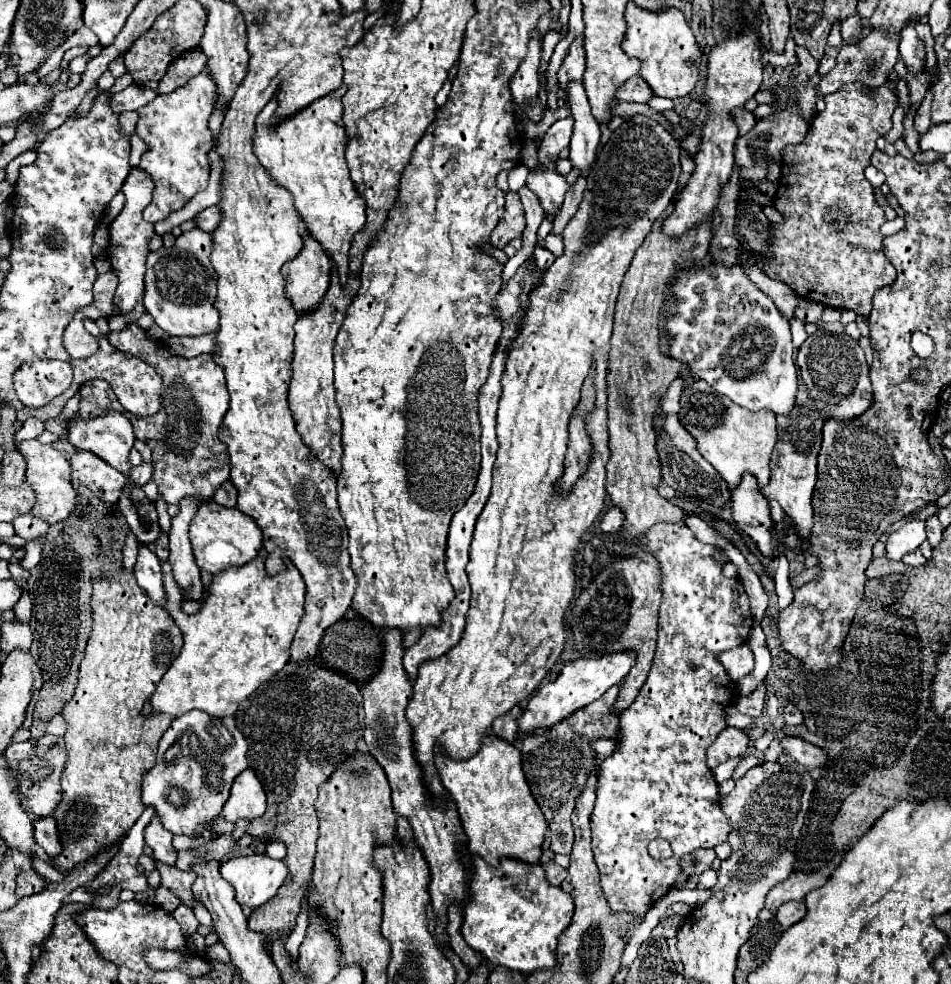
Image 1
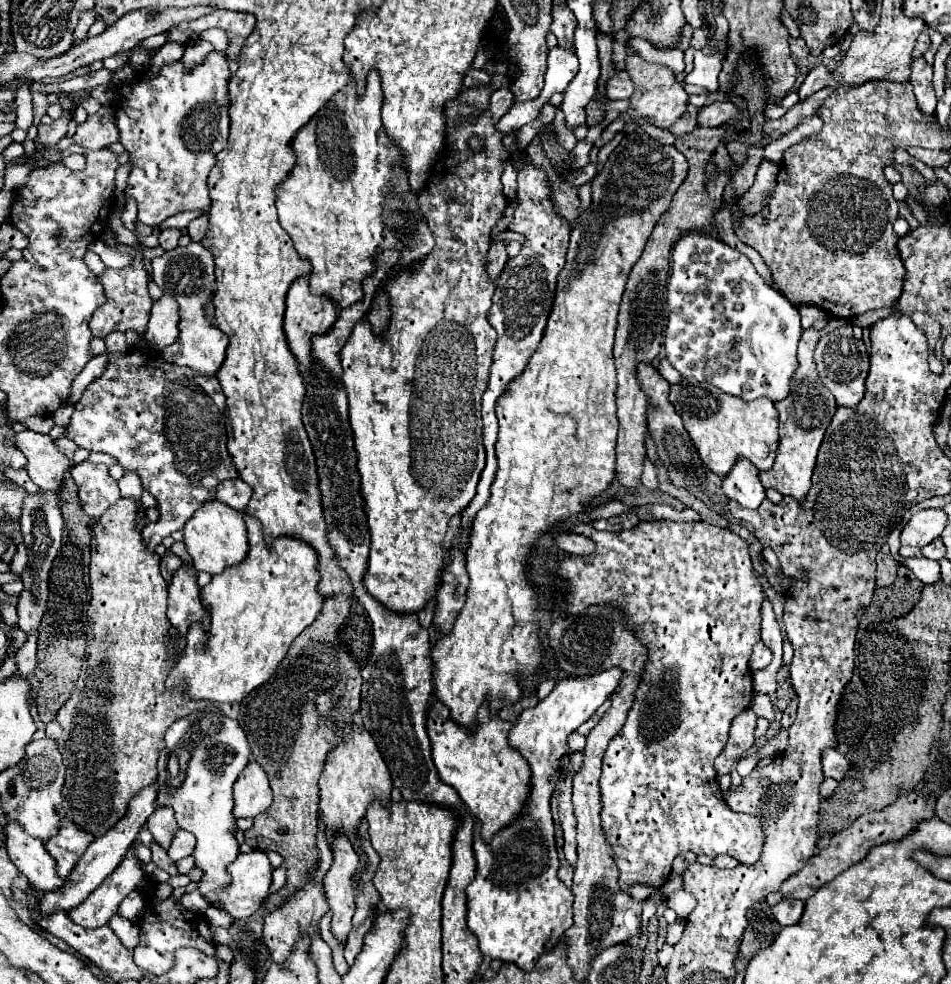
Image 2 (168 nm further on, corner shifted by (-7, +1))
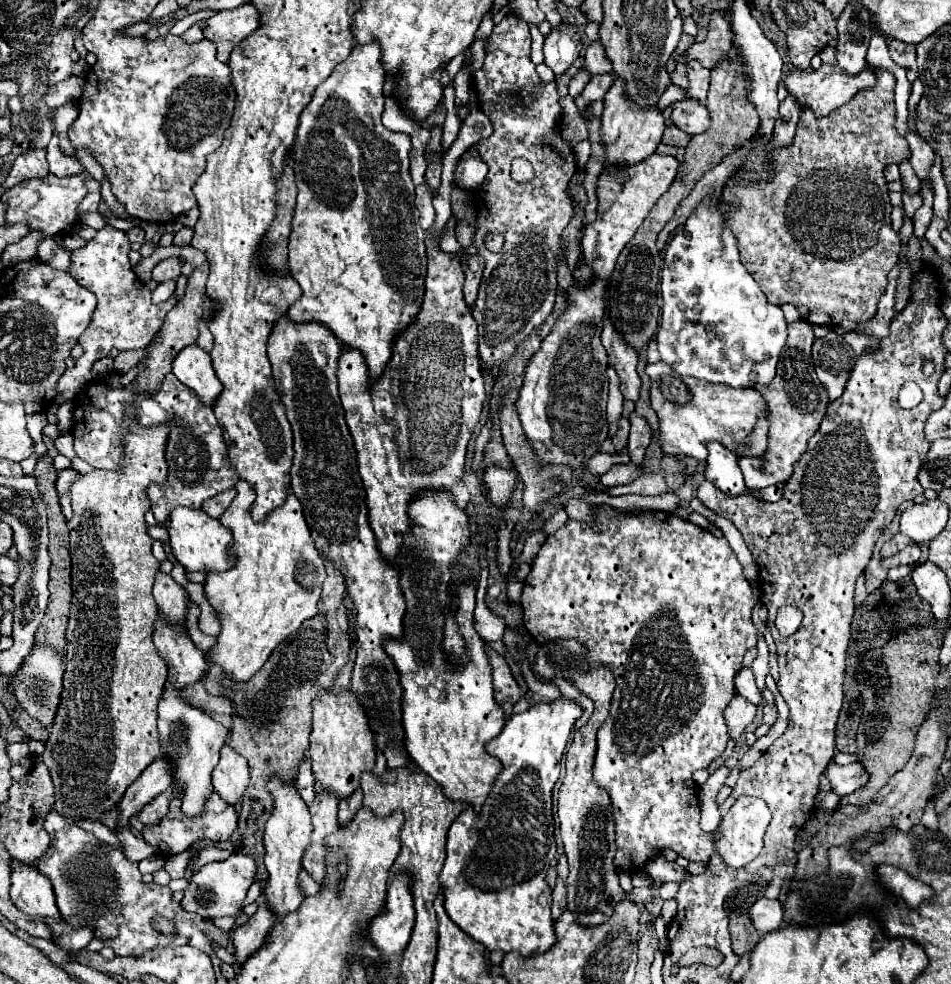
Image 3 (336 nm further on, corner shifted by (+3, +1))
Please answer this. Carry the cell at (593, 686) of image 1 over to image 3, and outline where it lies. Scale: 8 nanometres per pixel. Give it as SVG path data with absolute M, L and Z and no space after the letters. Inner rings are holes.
M561 696L559 700L553 700L553 702L535 702L529 710L521 712L521 714L515 714L511 716L511 720L505 724L505 728L501 730L501 734L497 738L493 738L491 742L487 742L487 752L491 756L497 756L501 762L503 762L503 772L499 774L499 778L495 780L495 786L483 806L483 810L477 814L473 812L473 808L465 808L459 816L459 820L455 820L455 824L451 824L451 832L447 836L447 860L445 860L445 866L439 874L439 880L441 880L441 886L445 888L445 910L449 914L449 918L465 932L469 934L471 938L475 938L477 942L481 942L489 952L493 950L501 950L501 952L519 952L521 956L531 956L531 954L541 954L545 952L553 942L555 942L555 928L553 928L553 918L551 918L551 888L547 886L545 882L545 874L547 874L547 868L551 864L551 860L555 858L555 838L553 838L553 816L551 816L551 790L559 778L559 760L561 760L561 754L567 746L567 740L569 740L569 734L573 730L573 724L577 718L581 718L583 714L583 706L577 702L577 700L571 700L571 698L565 698Z

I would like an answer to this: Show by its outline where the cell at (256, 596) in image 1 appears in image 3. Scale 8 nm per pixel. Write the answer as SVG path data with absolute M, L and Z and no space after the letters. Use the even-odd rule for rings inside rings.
M239 480L237 496L231 506L219 518L231 532L233 532L233 552L235 552L235 566L225 572L209 572L203 584L205 598L209 600L211 608L219 614L221 632L217 636L215 646L205 652L205 660L209 666L219 666L223 674L227 674L235 682L247 682L269 658L273 648L281 644L289 634L299 630L299 626L317 614L317 602L321 596L321 584L325 578L325 562L319 558L319 552L313 546L311 532L303 518L303 508L293 492L289 492L287 502L275 508L263 524L255 524L249 516L249 508L255 502L253 488Z

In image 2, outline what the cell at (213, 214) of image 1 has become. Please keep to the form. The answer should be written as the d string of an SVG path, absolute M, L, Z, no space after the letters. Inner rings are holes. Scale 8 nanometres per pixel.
M203 214L203 216L195 218L195 220L191 220L191 224L187 226L191 240L193 240L193 242L203 240L203 236L207 234L207 226L209 226L209 218L207 218L207 214Z

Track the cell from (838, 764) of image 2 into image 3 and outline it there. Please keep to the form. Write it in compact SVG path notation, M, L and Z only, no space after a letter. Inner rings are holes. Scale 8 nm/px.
M831 762L825 770L825 776L831 784L831 790L837 792L839 796L847 796L851 792L855 792L857 788L867 784L867 772L865 768L855 762L855 764L847 764L847 766L839 766L835 762Z

